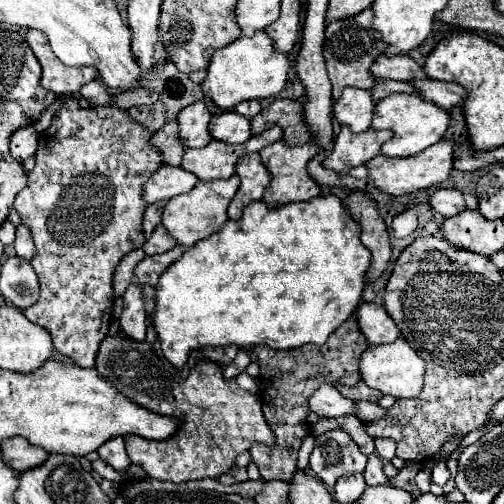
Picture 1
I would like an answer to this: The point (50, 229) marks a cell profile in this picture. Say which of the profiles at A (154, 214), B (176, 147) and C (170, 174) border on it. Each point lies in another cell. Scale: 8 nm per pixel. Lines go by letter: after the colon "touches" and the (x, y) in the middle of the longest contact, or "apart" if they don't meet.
A: touches (142, 221)
B: touches (156, 147)
C: touches (146, 182)

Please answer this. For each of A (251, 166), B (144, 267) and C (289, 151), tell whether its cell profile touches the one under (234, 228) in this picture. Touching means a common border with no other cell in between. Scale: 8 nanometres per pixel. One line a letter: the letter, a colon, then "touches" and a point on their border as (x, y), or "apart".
A: touches (244, 208)
B: touches (169, 267)
C: touches (289, 201)

